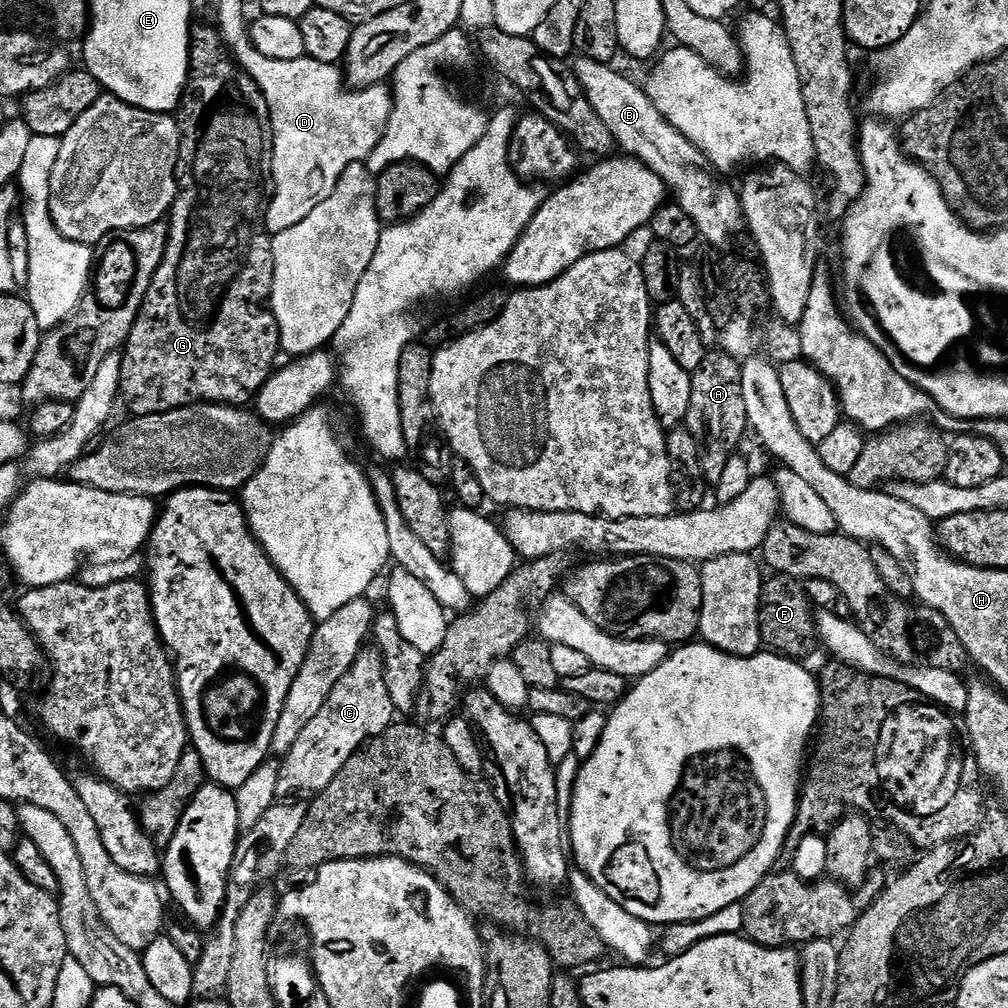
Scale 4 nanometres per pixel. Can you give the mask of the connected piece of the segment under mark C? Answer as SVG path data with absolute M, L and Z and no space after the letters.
M365 646L342 682L330 690L326 706L318 710L318 715L307 724L306 730L302 730L298 742L294 742L279 761L277 797L292 798L295 792L318 794L326 790L326 786L334 782L338 770L350 762L355 752L392 727L392 715L397 715L397 712L398 709L390 702L390 690L386 690L384 660L375 646Z

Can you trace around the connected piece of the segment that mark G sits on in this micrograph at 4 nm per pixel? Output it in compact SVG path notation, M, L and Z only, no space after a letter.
M193 27L188 63L188 93L178 109L178 191L170 213L166 254L122 349L120 396L132 416L162 414L201 402L251 405L277 367L276 355L282 352L278 322L270 307L274 282L272 236L264 221L272 175L270 110L256 83L230 58L215 27Z

